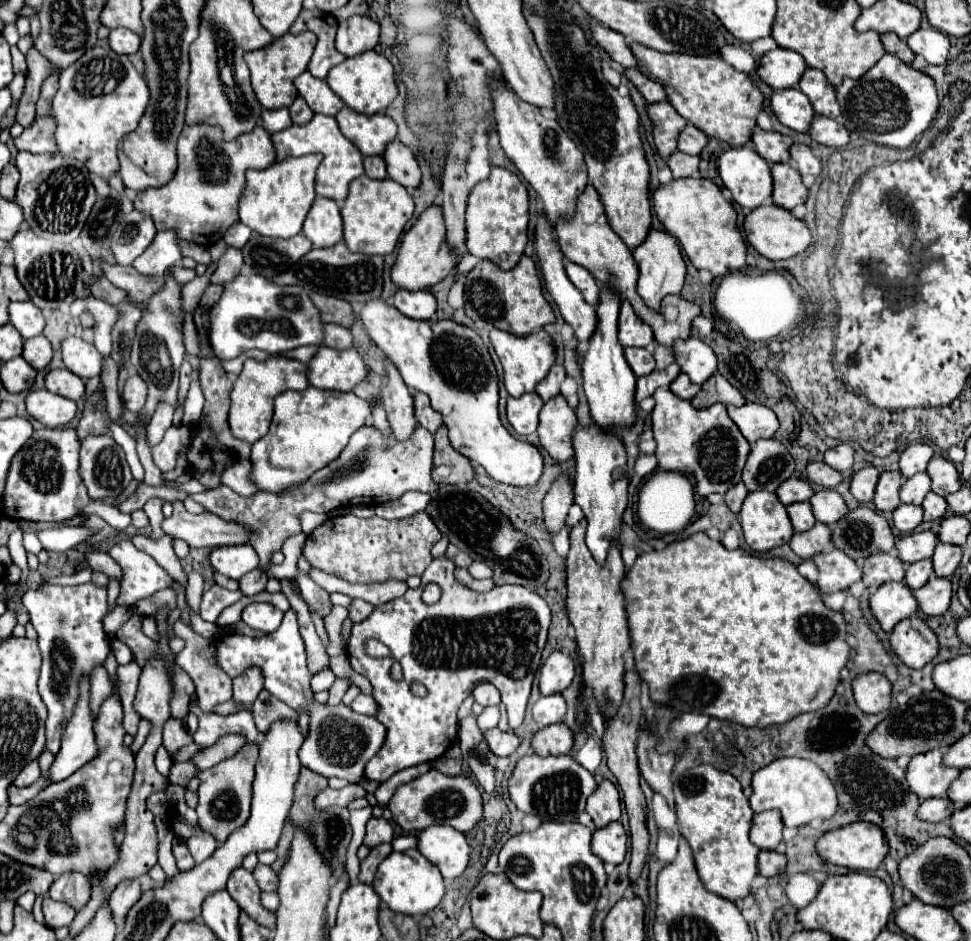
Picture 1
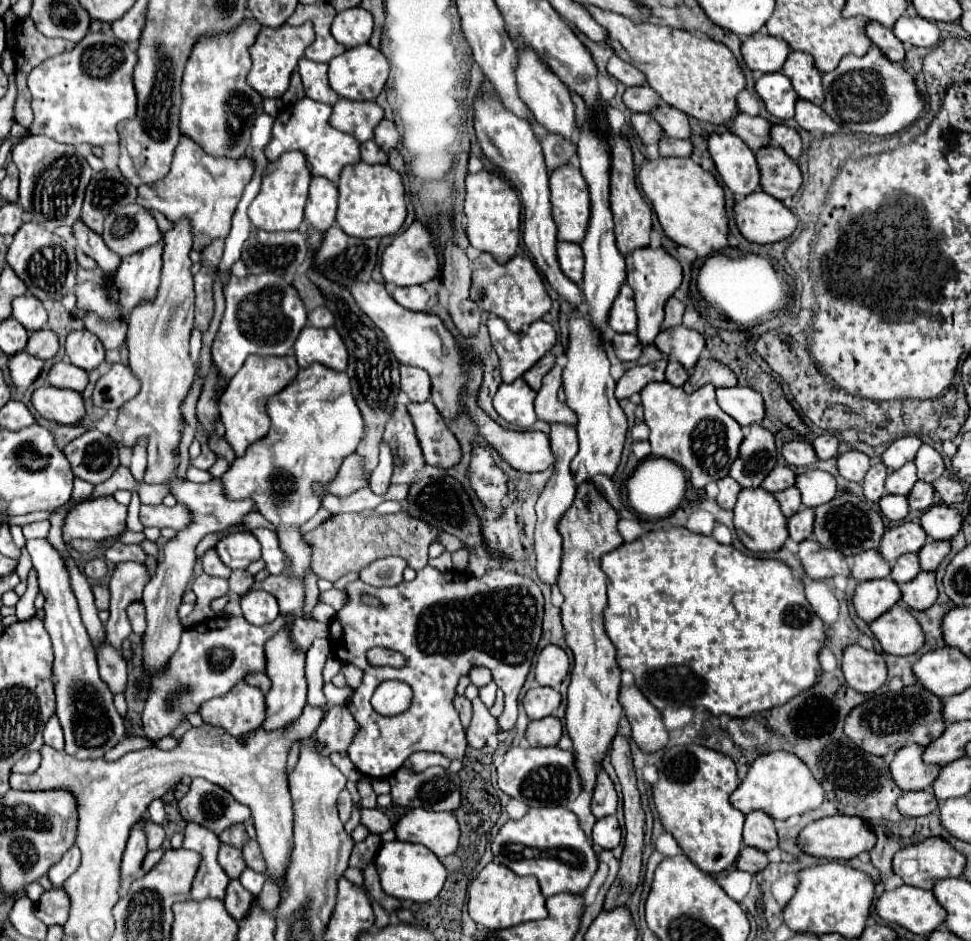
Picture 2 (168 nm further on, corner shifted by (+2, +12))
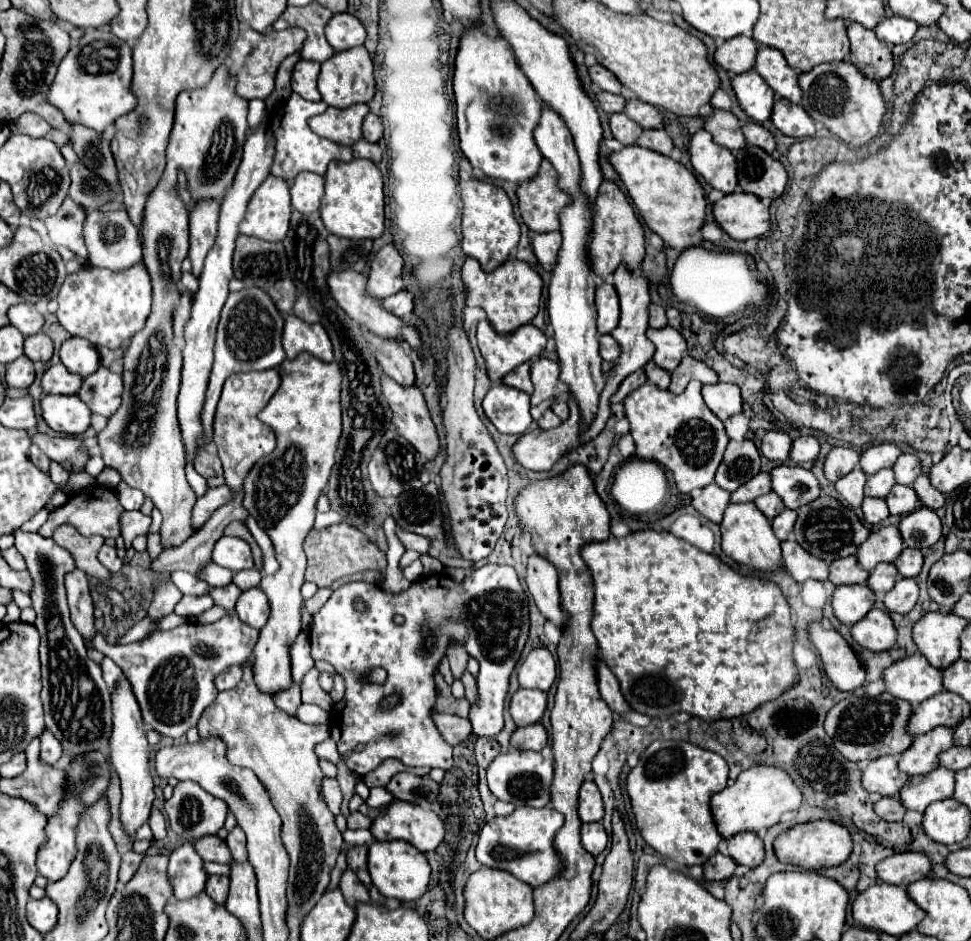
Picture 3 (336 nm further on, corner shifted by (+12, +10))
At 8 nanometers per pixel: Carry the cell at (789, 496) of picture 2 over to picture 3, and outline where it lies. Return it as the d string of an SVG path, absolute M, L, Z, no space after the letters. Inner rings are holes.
M769 492L769 494L759 496L759 500L755 500L755 504L757 504L757 508L759 508L769 520L773 520L779 512L785 510L783 500L781 500L779 496L775 496L775 492Z

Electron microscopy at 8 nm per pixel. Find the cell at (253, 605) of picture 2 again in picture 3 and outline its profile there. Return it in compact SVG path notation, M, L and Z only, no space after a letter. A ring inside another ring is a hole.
M259 588L245 590L237 600L235 612L241 618L241 622L253 628L263 628L269 618L269 600Z

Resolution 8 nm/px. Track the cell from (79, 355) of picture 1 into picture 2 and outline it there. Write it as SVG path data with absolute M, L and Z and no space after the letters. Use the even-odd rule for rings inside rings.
M89 330L71 332L67 336L65 350L67 350L67 356L71 358L71 362L87 372L95 370L105 360L105 348L103 348L101 340L95 334L91 334Z

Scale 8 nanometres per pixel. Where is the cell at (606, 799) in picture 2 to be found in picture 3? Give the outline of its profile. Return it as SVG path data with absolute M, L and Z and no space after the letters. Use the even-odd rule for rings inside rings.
M585 782L579 792L581 822L599 822L603 818L603 800L595 782Z

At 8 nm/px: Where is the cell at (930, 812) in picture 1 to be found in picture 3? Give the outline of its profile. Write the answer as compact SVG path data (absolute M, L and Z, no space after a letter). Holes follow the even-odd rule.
M879 798L875 802L875 812L887 822L899 822L903 820L907 808L901 804L899 798Z

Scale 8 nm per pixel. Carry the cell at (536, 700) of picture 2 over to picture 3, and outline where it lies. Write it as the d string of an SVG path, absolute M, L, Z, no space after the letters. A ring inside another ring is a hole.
M519 688L509 702L509 712L517 726L527 726L539 722L547 708L547 694L543 690Z

